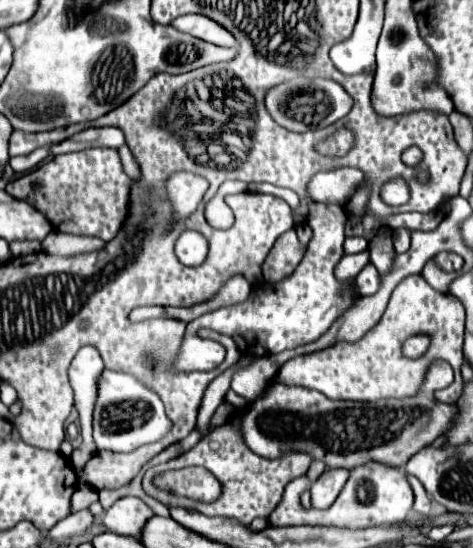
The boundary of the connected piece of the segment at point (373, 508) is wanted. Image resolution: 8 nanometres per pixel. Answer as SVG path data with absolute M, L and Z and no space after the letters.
M365 463L349 471L349 479L339 493L333 507L325 511L317 509L303 509L299 503L301 493L309 487L307 477L297 477L289 483L283 491L279 507L273 509L269 515L269 525L333 525L333 527L349 527L349 529L363 529L363 527L379 527L379 525L395 525L407 517L413 505L413 491L403 473L403 469L383 465L383 463Z

